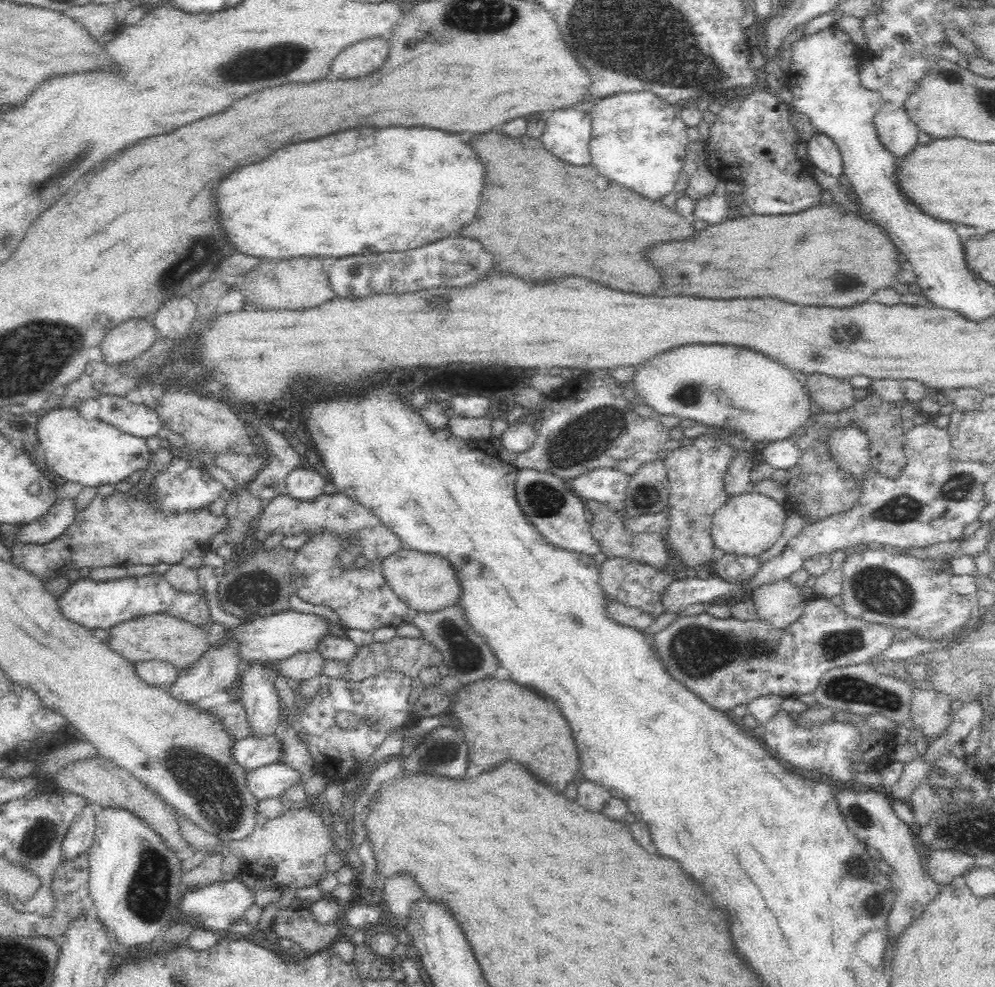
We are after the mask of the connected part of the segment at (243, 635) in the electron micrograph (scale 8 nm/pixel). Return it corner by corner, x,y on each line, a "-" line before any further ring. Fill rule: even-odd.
284,610
278,614
270,614
270,616
254,616
252,620
248,620
246,624
238,626
236,630
228,630
228,636
236,636
240,640
240,652
242,652
242,660
244,662
280,662
286,660
290,656
302,654
302,652
318,652
320,642
330,634
330,626
328,620
324,616
316,616
316,614
302,614
296,610

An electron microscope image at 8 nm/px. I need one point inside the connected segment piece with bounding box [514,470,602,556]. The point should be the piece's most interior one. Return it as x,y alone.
547,502

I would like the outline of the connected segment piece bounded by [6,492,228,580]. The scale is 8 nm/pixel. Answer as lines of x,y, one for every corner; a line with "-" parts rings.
114,492
112,496
96,496
82,512
78,512
74,524
50,544
42,546
16,546
6,542
12,550
12,564
24,568
40,580
54,578
64,568
96,568
96,566
138,566
138,564
180,564
188,554
198,552
200,546
210,544
212,536
228,526
228,518
214,516
208,508
182,512
174,516
154,514
144,500
144,494
128,496
126,492

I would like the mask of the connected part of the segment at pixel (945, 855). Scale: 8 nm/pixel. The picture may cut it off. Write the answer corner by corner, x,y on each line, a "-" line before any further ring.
934,850
924,858
924,866
938,886
948,886
956,876
964,876
968,868
974,868
974,858
958,850

